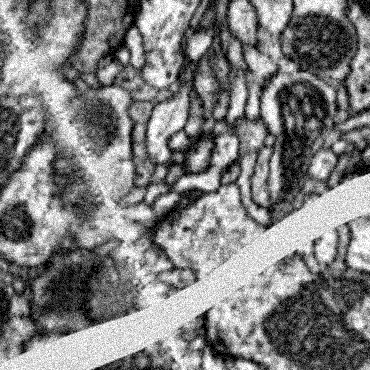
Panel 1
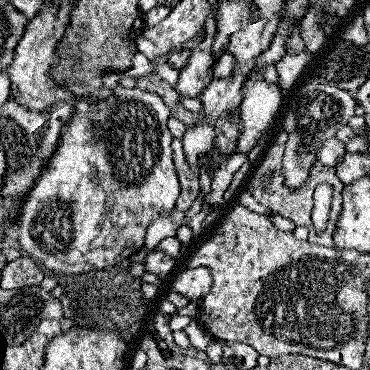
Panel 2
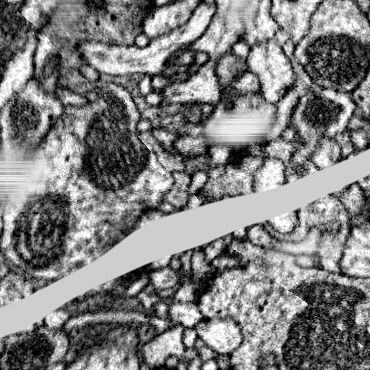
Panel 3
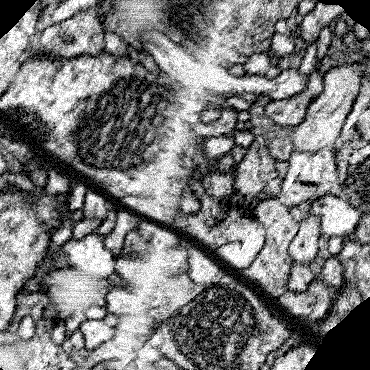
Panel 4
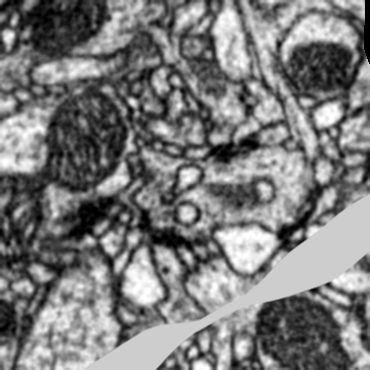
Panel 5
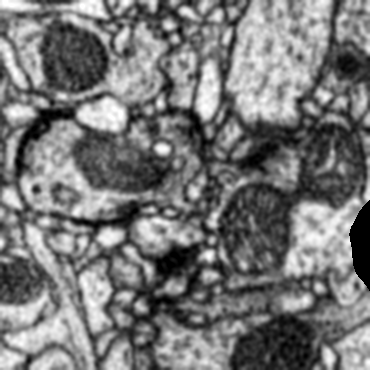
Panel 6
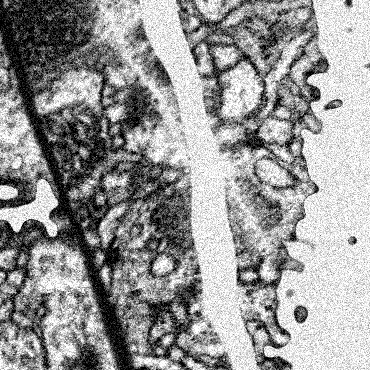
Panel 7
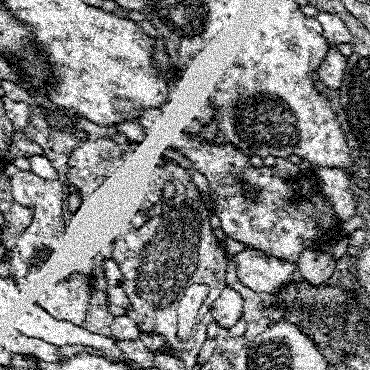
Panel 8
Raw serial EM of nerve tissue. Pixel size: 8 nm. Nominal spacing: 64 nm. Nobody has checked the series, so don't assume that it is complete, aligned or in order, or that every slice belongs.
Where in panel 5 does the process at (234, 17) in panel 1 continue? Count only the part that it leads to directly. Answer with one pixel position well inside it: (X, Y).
(269, 109)

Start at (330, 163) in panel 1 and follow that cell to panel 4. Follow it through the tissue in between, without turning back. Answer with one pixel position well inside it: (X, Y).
(305, 245)

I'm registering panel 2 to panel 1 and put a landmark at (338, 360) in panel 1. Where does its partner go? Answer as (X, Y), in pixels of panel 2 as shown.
(329, 339)

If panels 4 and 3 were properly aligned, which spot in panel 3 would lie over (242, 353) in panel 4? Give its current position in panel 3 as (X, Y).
(349, 321)

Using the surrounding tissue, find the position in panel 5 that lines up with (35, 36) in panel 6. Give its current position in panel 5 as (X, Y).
(338, 362)

